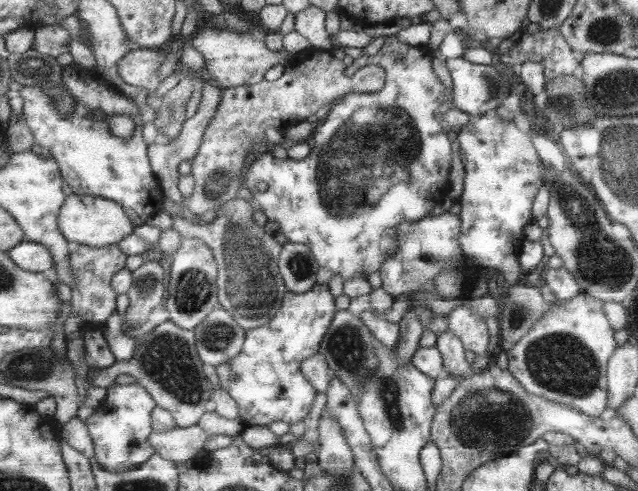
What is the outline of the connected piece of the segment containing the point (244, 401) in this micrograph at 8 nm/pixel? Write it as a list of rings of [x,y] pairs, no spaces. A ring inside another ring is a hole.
[[[318,283],[303,294],[290,291],[273,321],[248,332],[243,353],[217,367],[221,385],[240,405],[243,420],[252,426],[270,426],[278,421],[292,425],[310,417],[320,391],[303,371],[303,364],[322,351],[323,341],[338,315],[335,299],[329,284]]]

